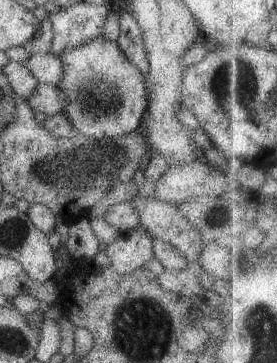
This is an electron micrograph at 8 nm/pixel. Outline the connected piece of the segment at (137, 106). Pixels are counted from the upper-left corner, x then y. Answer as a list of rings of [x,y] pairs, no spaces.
[[[100,34],[63,50],[57,57],[61,62],[61,79],[55,88],[65,96],[62,110],[72,130],[89,139],[118,138],[136,131],[141,124],[142,114],[147,110],[146,80],[136,65],[122,54],[115,41],[104,39]]]

